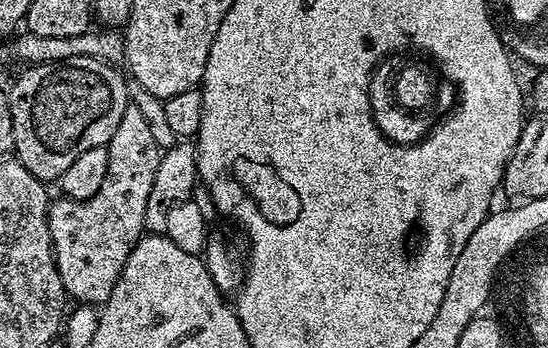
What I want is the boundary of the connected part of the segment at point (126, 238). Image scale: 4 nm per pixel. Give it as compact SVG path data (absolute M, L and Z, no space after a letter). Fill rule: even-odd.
M135 103L128 104L125 115L121 115L109 152L111 166L93 199L72 201L60 196L47 207L47 226L63 290L72 302L92 307L106 305L133 247L145 233L145 203L149 203L149 191L153 191L161 145L155 142L146 115Z

